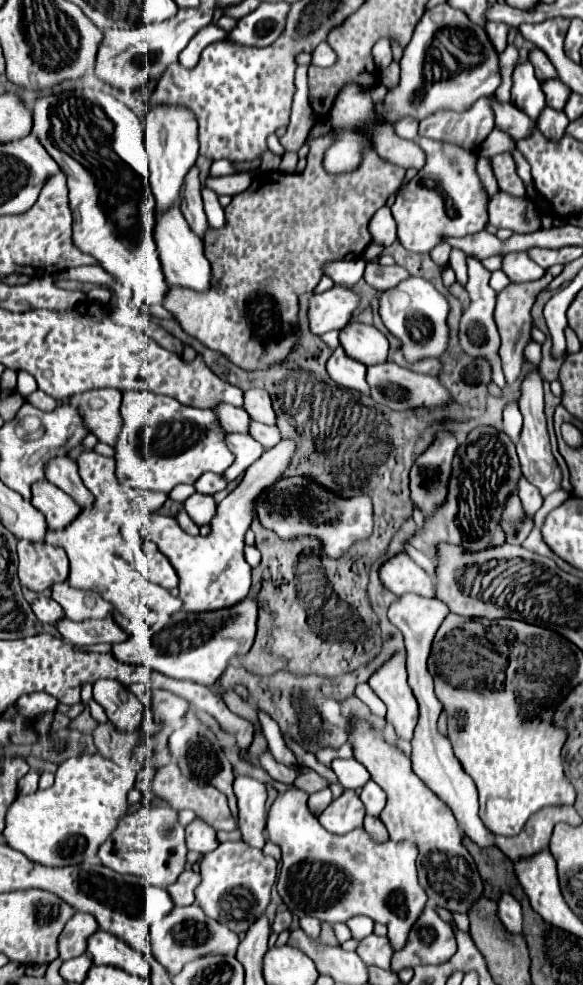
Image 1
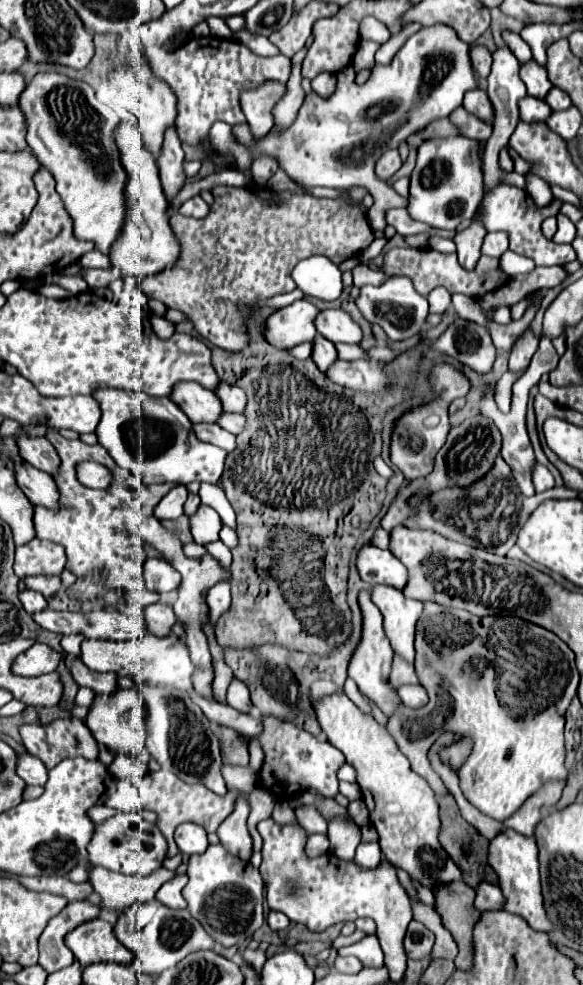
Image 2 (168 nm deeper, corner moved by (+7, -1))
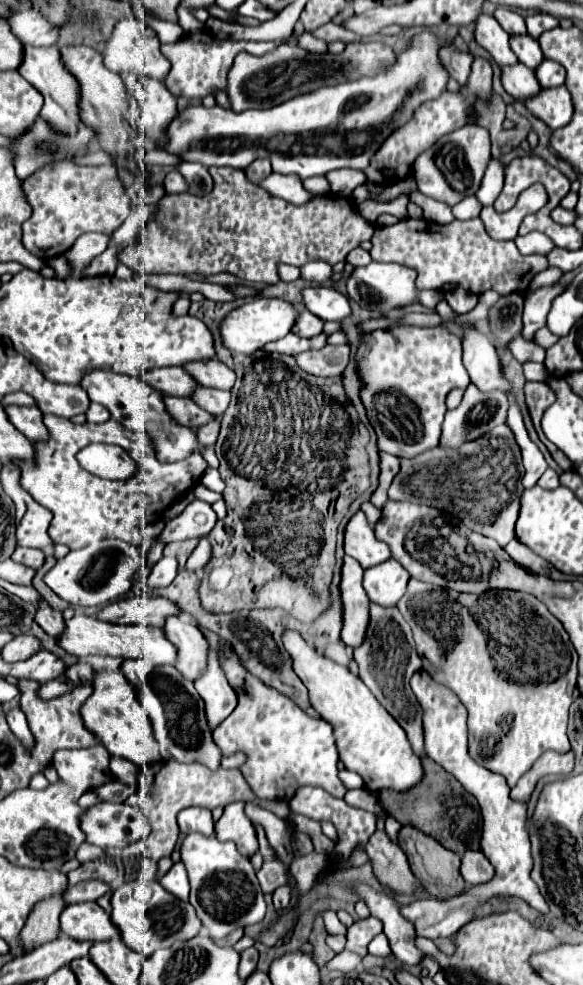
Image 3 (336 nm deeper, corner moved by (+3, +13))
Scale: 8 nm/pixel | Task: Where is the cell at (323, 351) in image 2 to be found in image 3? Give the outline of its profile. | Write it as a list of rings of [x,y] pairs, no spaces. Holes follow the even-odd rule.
[[[303,311],[299,315],[299,321],[293,327],[293,333],[301,335],[301,337],[315,337],[321,331],[323,331],[323,321],[319,317],[315,317],[313,313],[309,313],[309,311]]]

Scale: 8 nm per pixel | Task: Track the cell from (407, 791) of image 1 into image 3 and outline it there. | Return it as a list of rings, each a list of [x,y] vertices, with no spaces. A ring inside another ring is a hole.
[[[295,631],[283,633],[283,643],[293,659],[293,669],[309,689],[311,705],[333,727],[333,735],[339,747],[339,757],[345,769],[363,777],[369,791],[407,791],[419,785],[423,779],[421,759],[413,753],[403,727],[389,715],[389,711],[375,699],[375,695],[363,685],[363,681],[349,671],[347,665],[339,665],[319,653],[303,641]]]

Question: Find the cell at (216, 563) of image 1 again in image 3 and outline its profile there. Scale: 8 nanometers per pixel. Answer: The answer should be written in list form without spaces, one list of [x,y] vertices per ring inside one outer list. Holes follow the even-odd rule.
[[[213,649],[207,653],[207,669],[203,677],[195,679],[195,689],[205,701],[211,729],[215,729],[237,705],[237,693],[231,689],[227,677],[223,675],[223,667],[219,665],[219,657]]]

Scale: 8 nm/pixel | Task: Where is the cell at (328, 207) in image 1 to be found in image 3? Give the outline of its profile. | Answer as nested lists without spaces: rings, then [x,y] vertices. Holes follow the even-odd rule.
[[[209,167],[215,187],[207,197],[191,195],[165,195],[161,211],[147,223],[147,235],[141,243],[129,245],[119,253],[119,261],[125,263],[135,273],[173,273],[173,275],[201,275],[209,277],[215,273],[233,273],[241,279],[253,283],[275,285],[279,283],[279,263],[301,267],[309,259],[325,259],[329,263],[339,263],[349,251],[359,247],[363,241],[371,241],[375,227],[361,217],[357,205],[347,197],[335,195],[315,195],[305,205],[291,205],[285,199],[271,197],[259,185],[247,181],[243,169],[233,167]]]

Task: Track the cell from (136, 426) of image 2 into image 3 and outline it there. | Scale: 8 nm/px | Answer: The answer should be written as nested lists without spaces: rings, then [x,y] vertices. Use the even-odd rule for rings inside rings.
[[[95,371],[95,373],[89,373],[81,381],[81,385],[89,393],[91,401],[97,401],[109,409],[113,421],[119,421],[119,425],[123,425],[125,429],[131,429],[131,431],[145,431],[151,437],[155,457],[161,463],[181,461],[199,451],[203,455],[203,459],[209,463],[209,467],[219,465],[219,459],[215,455],[215,445],[201,445],[193,429],[187,429],[187,427],[179,425],[173,417],[169,417],[167,407],[163,403],[163,393],[157,393],[153,387],[149,387],[145,381],[141,381],[141,377],[131,377],[111,373],[111,371]]]

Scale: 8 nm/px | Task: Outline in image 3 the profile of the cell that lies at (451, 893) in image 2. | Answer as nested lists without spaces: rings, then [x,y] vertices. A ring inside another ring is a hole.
[[[403,827],[399,833],[401,839],[401,849],[405,851],[411,871],[413,875],[419,879],[419,883],[423,885],[423,889],[433,897],[433,899],[451,899],[457,897],[465,891],[465,881],[459,873],[459,865],[461,865],[461,857],[451,853],[449,849],[441,847],[435,839],[427,837],[425,833],[417,831],[415,827]]]

